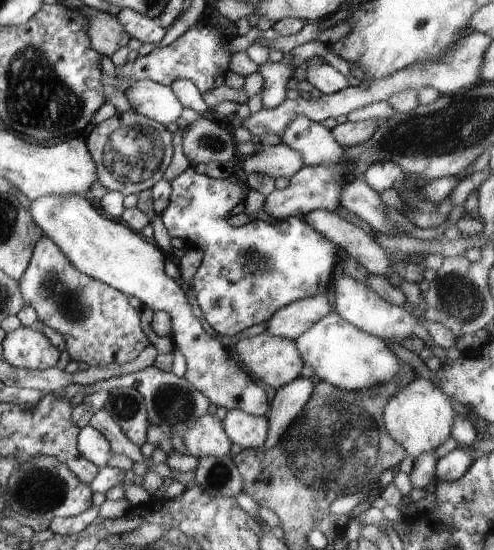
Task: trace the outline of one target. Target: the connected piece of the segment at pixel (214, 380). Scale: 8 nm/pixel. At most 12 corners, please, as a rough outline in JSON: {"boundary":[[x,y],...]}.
{"boundary":[[83,195],[28,207],[81,272],[170,316],[184,377],[228,411],[265,390],[203,328],[165,254]]}

